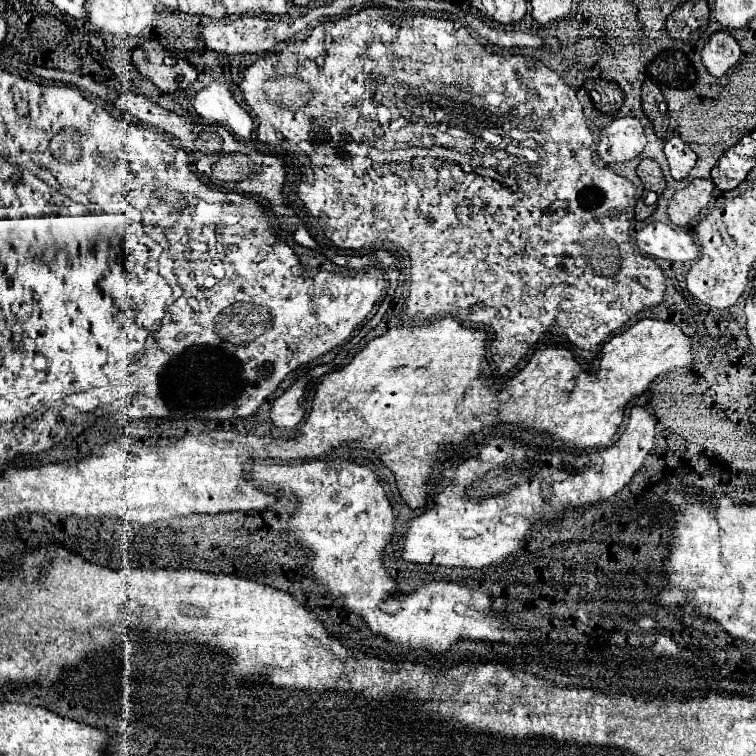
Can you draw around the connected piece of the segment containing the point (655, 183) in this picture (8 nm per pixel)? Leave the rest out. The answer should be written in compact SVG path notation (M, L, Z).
M642 159L640 165L638 165L638 169L636 169L636 173L642 179L646 191L656 191L658 195L664 191L666 181L664 181L660 165L654 159Z

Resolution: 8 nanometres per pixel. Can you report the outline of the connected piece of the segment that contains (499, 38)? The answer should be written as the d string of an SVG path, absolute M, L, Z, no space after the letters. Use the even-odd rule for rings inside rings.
M482 27L480 35L486 41L492 41L498 47L504 49L512 49L512 47L540 47L542 39L538 35L532 33L524 33L524 31L498 31L492 27Z

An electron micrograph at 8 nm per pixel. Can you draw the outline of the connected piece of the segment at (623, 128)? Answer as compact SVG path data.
M634 117L612 121L600 135L598 155L606 163L624 163L638 157L646 147L644 127Z

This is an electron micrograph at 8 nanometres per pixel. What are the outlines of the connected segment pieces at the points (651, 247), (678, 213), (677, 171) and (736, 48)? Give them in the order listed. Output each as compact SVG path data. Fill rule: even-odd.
M666 223L642 225L636 233L636 245L644 255L668 261L694 261L700 253L688 233L676 231Z
M694 179L684 189L676 191L668 203L668 215L672 223L686 227L690 225L698 213L708 205L714 191L714 183L710 179Z
M672 137L666 141L664 153L668 157L668 165L670 165L670 173L676 181L682 181L688 177L688 173L694 169L696 165L696 153L680 139L680 137Z
M716 31L702 49L702 63L714 77L722 77L740 59L740 45L728 31Z

